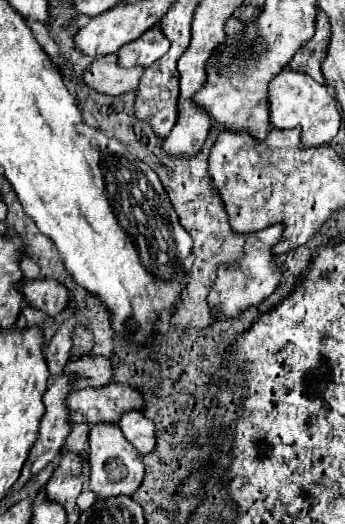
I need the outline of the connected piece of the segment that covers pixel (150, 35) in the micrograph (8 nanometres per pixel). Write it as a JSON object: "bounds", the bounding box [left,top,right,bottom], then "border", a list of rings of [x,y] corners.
{"bounds":[118,26,170,68],"border":[[[158,26],[146,30],[138,40],[124,44],[118,50],[118,64],[122,68],[130,66],[150,66],[154,60],[160,60],[170,48],[170,40],[160,32]]]}

